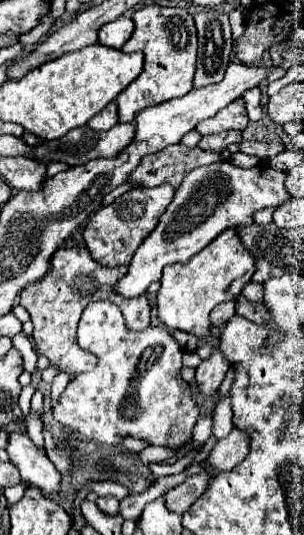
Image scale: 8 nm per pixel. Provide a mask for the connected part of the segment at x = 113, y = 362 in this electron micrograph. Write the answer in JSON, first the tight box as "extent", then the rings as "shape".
{"extent":[53,302,199,448],"shape":[[[93,302],[83,310],[77,342],[85,350],[97,354],[99,362],[95,370],[87,374],[79,374],[59,398],[59,404],[53,408],[53,416],[57,422],[71,426],[81,434],[83,440],[93,440],[99,444],[119,444],[119,438],[147,438],[151,444],[181,448],[193,432],[197,422],[199,408],[191,398],[189,384],[181,380],[181,356],[183,350],[173,340],[173,336],[161,328],[147,328],[143,332],[131,332],[125,326],[121,310],[113,302]]]}

